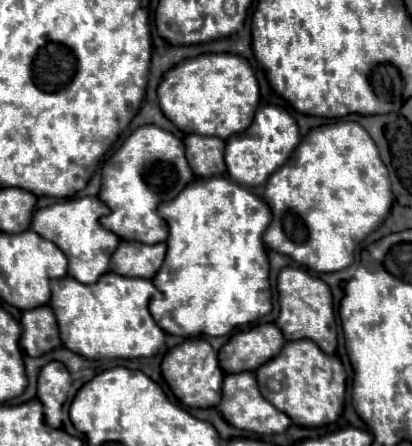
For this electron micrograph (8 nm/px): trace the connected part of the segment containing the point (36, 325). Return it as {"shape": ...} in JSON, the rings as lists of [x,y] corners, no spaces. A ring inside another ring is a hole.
{"shape":[[[49,305],[23,311],[21,325],[23,325],[21,347],[29,357],[39,357],[61,345],[53,309]]]}

